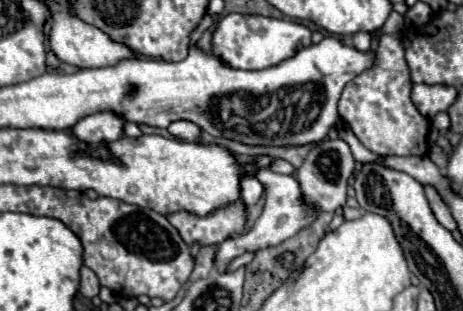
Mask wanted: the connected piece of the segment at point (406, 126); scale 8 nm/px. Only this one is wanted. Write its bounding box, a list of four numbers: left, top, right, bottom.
[338,35,430,157]

